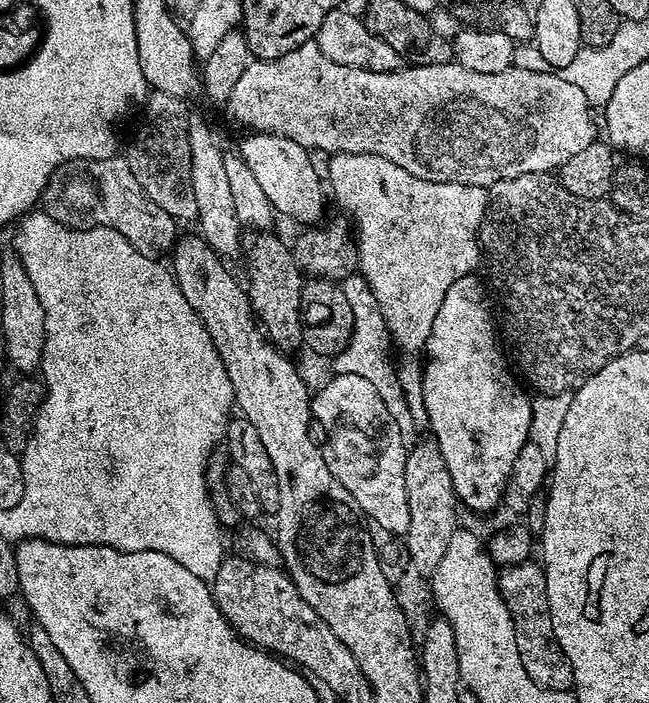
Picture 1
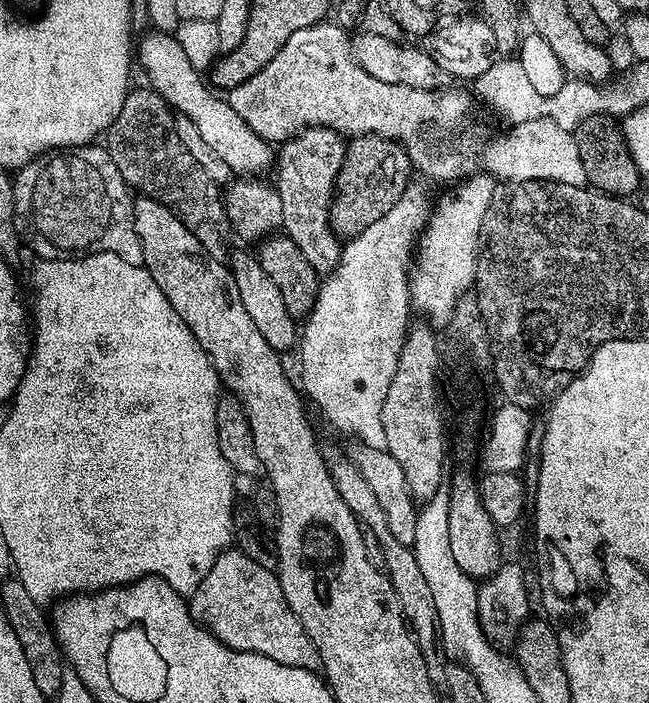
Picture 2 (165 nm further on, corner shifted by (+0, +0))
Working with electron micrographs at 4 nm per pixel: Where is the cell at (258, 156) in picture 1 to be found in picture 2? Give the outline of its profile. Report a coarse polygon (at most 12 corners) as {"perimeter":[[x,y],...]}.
{"perimeter":[[149,31],[138,64],[236,174],[274,148],[210,87],[175,35]]}

